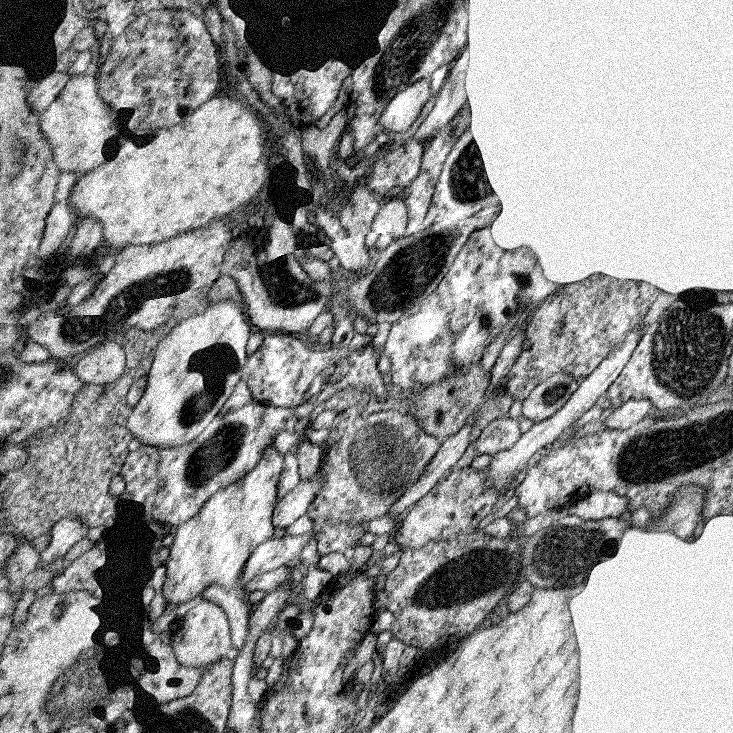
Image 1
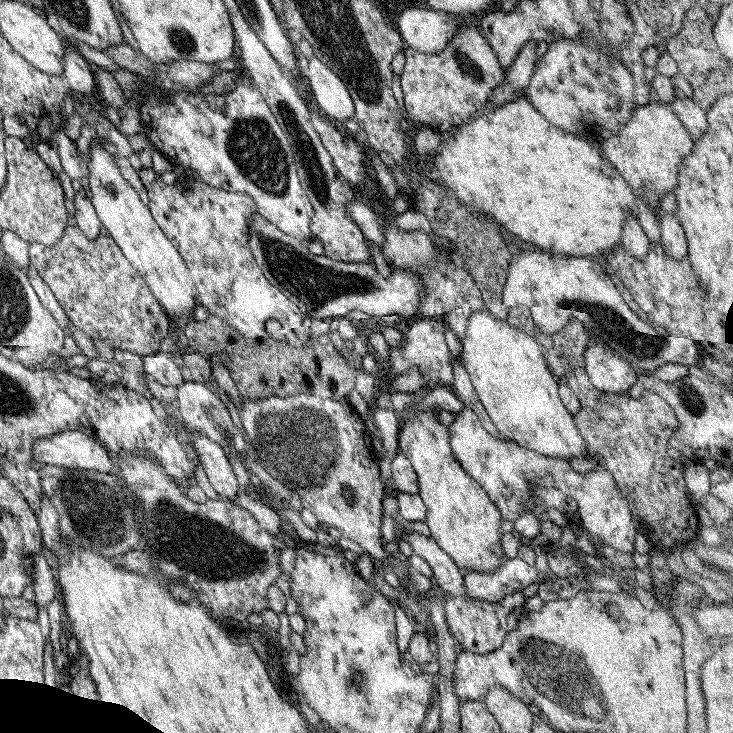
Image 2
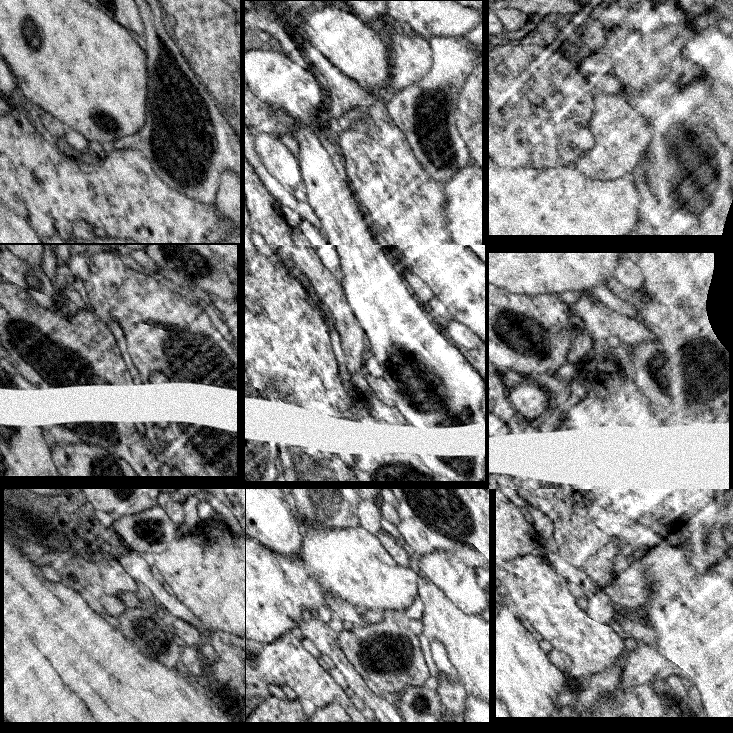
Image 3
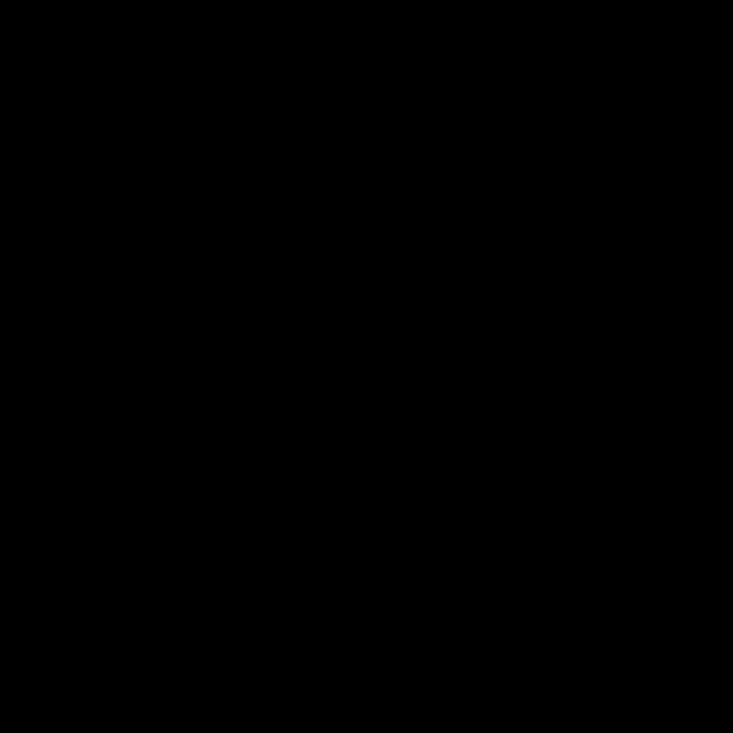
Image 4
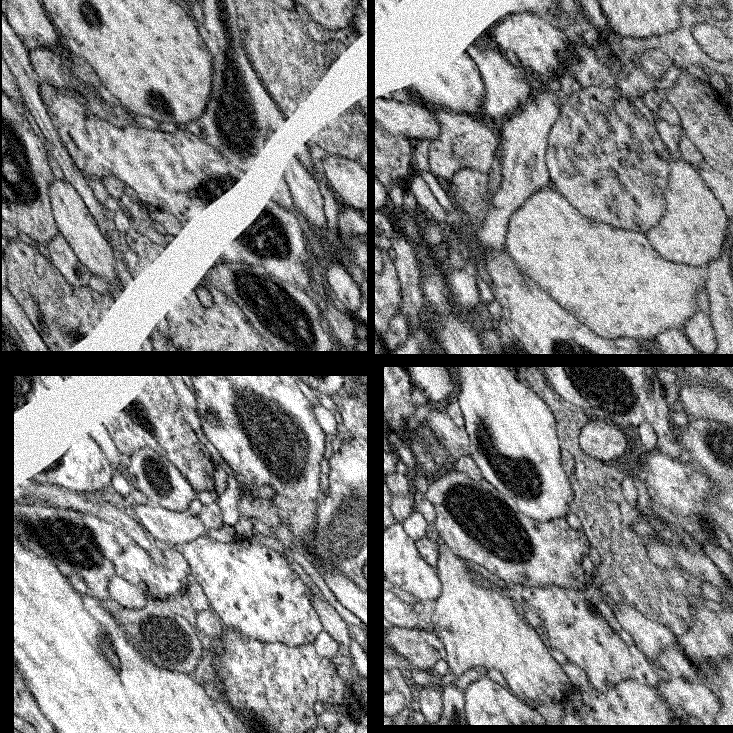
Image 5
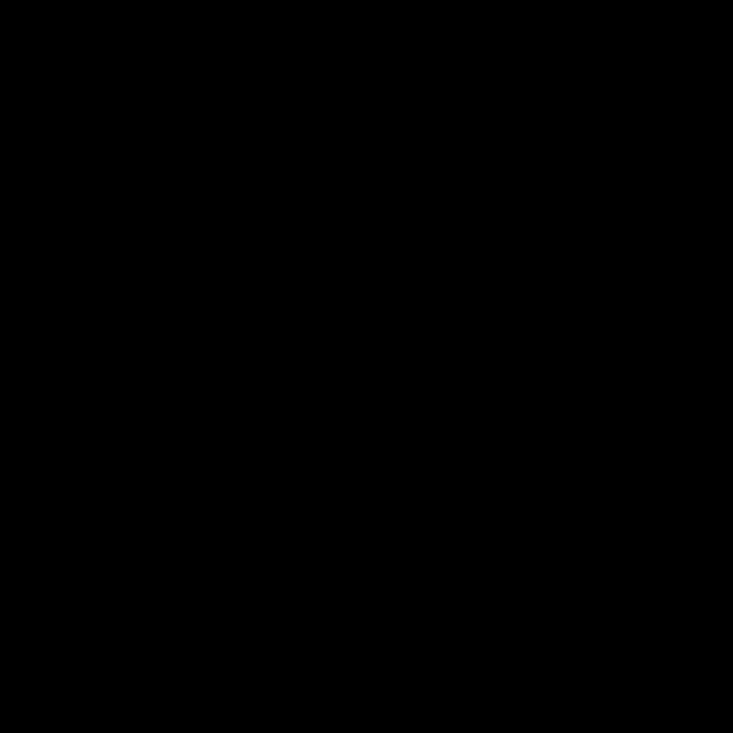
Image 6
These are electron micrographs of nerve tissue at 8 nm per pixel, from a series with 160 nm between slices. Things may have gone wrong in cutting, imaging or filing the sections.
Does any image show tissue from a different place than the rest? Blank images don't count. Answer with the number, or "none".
none

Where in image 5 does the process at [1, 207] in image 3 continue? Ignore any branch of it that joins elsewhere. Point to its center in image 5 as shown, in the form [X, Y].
[74, 222]

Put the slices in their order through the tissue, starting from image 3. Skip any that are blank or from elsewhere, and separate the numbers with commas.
3, 5, 1, 2

